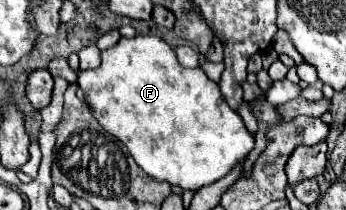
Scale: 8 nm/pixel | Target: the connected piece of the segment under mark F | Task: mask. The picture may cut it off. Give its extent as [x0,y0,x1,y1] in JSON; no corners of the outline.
[78,36,254,190]

